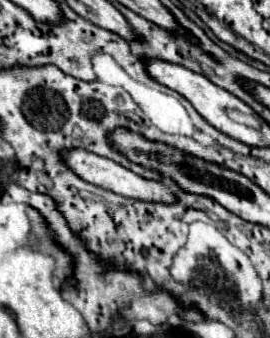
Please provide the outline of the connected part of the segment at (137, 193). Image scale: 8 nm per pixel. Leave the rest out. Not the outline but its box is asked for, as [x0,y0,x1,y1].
[65,149,177,203]

